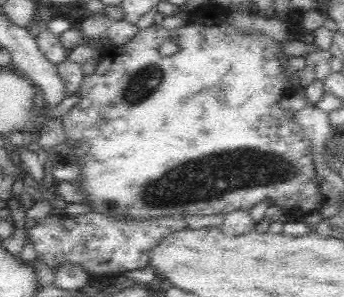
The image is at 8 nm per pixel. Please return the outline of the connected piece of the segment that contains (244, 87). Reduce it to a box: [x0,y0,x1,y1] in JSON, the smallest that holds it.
[61,22,324,221]

